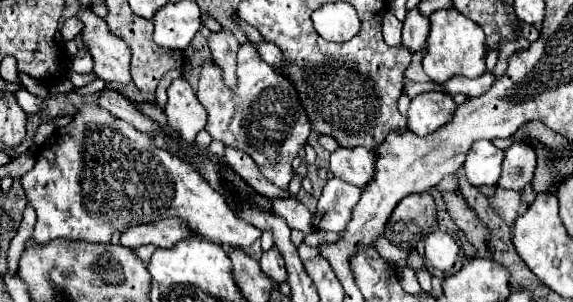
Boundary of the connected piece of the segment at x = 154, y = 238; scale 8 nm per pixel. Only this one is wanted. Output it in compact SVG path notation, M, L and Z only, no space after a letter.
M168 218L168 220L128 228L120 236L120 244L128 246L128 248L136 248L136 246L142 246L142 244L172 248L176 242L180 242L184 238L190 238L190 236L192 236L192 232L188 232L188 228L184 228L182 220Z

